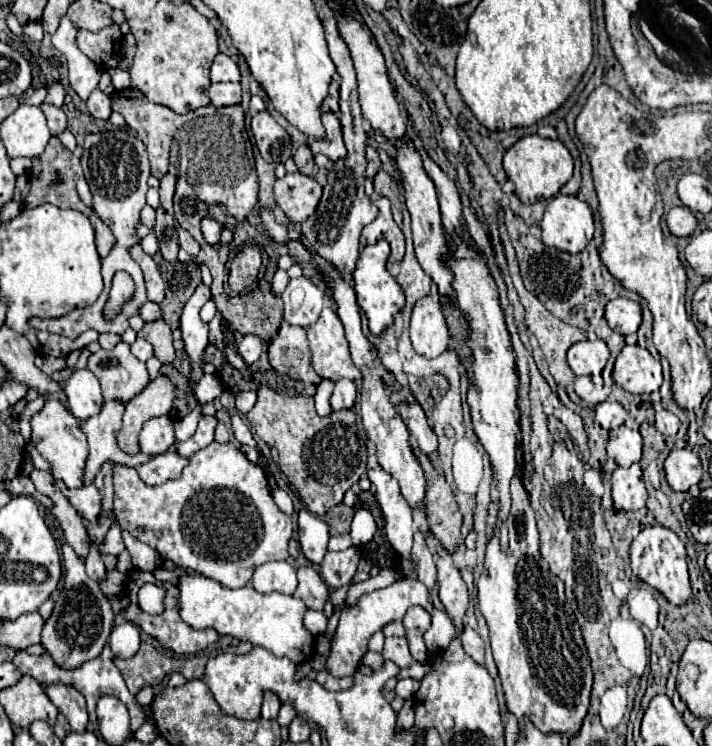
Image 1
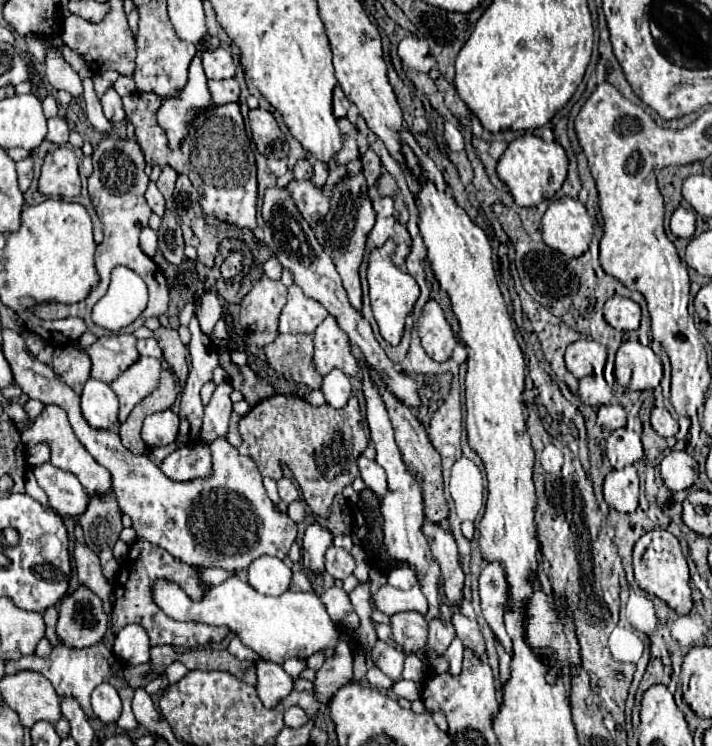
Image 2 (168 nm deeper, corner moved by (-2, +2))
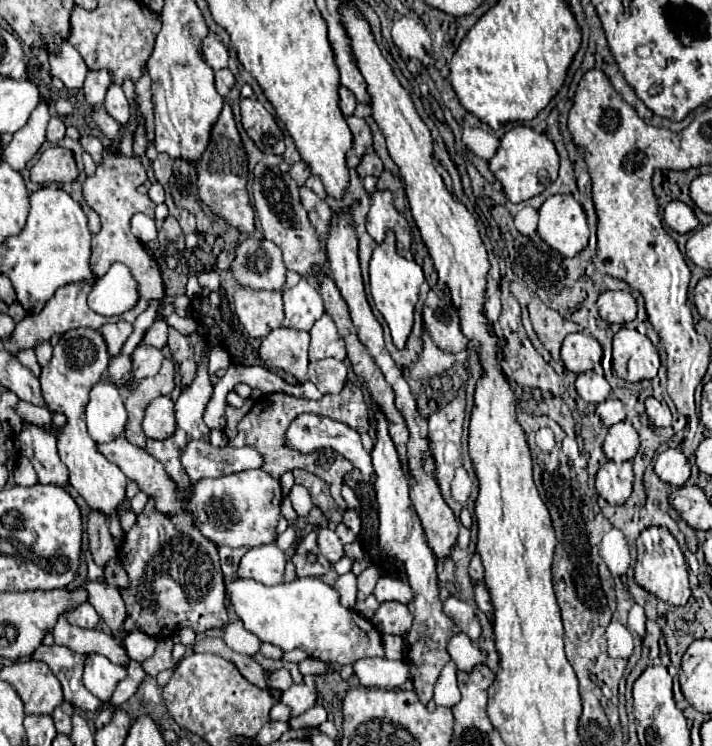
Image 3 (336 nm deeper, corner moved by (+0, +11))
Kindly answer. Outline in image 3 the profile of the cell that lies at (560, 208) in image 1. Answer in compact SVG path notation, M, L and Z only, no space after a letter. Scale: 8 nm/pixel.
M553 194L539 208L539 236L563 256L581 252L589 238L583 206L571 194Z

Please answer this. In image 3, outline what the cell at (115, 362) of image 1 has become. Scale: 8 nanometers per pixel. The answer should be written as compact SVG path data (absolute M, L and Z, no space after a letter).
M115 322L115 324L105 324L99 328L105 344L107 344L107 352L109 352L109 358L117 358L121 356L121 350L123 350L123 344L125 340L131 336L133 332L133 326L129 322Z

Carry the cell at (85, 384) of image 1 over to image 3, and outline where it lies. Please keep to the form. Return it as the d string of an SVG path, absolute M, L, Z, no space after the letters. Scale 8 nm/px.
M99 380L91 392L85 406L85 422L89 436L95 442L109 442L123 436L127 422L127 412L119 390L109 380Z

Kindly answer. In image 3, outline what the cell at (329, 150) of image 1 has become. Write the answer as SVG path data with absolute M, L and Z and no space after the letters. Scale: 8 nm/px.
M349 116L347 126L351 128L351 134L353 134L351 154L361 158L367 152L367 148L371 146L371 130L369 130L367 122L363 118L359 118L359 116Z

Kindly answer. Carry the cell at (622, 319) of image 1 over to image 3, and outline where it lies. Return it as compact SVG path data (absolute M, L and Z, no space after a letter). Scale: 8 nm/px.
M607 290L597 300L599 314L609 324L627 324L637 316L637 302L629 292Z

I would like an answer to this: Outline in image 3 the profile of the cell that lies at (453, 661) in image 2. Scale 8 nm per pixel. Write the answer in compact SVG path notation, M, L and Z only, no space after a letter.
M449 662L441 670L441 676L435 686L435 696L433 696L437 706L455 706L459 702L459 688L457 688L455 674L457 674L457 666L453 662Z

